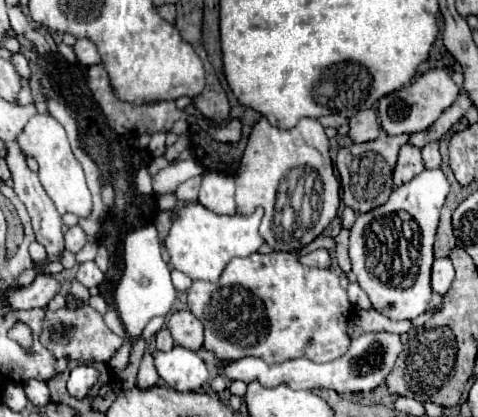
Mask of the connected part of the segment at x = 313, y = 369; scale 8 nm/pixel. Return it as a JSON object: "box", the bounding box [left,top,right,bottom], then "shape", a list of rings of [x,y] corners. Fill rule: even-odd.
{"box":[222,331,404,395],"shape":[[[380,331],[380,333],[364,333],[356,339],[352,339],[352,345],[350,349],[346,351],[346,355],[330,361],[330,363],[314,363],[310,359],[292,359],[292,361],[286,361],[286,363],[280,363],[280,365],[266,365],[262,359],[256,359],[256,357],[244,357],[228,367],[222,367],[226,377],[228,379],[240,379],[244,383],[250,383],[252,379],[258,379],[262,385],[266,387],[274,387],[274,385],[280,385],[280,383],[288,383],[292,389],[332,389],[340,395],[352,395],[352,393],[366,393],[366,391],[372,391],[376,389],[382,381],[386,381],[386,375],[392,371],[394,363],[396,363],[396,357],[402,353],[404,349],[404,343],[400,341],[400,335],[396,333],[386,333],[386,331]],[[376,345],[382,347],[382,355],[384,355],[384,361],[380,365],[380,369],[376,373],[366,373],[366,375],[360,375],[356,371],[356,365],[360,361],[360,357],[364,355],[364,351],[368,349],[374,349]]]}

